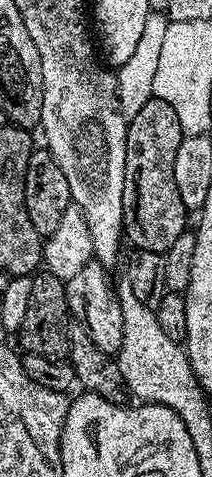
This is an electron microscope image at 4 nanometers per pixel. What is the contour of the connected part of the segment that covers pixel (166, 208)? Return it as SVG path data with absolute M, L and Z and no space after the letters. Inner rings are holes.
M151 98L139 113L128 120L125 128L125 168L123 169L123 217L121 226L130 248L164 255L179 235L187 231L187 212L179 197L179 185L175 185L175 153L183 138L179 116L167 101Z

